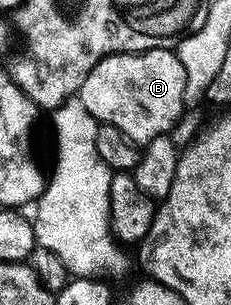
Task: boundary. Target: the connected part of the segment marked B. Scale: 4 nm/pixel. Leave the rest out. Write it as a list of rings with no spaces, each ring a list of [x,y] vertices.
[[[153,48],[147,52],[120,52],[106,56],[84,78],[76,99],[84,102],[84,110],[92,114],[99,124],[116,126],[128,138],[145,142],[173,133],[182,108],[187,107],[184,98],[186,75],[177,51],[169,48]]]

